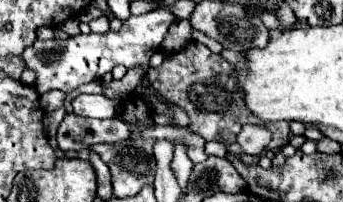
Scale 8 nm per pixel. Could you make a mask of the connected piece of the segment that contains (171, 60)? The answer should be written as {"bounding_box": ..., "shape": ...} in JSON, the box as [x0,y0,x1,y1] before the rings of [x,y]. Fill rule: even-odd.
{"bounding_box":[146,41,290,155],"shape":[[[194,41],[194,43],[188,43],[184,49],[180,49],[178,53],[168,55],[160,67],[150,67],[146,77],[152,89],[164,95],[170,103],[180,105],[190,115],[190,131],[202,135],[206,141],[222,141],[226,143],[228,151],[240,155],[236,135],[240,133],[242,125],[252,123],[272,131],[272,147],[286,145],[290,135],[288,121],[264,123],[256,119],[244,103],[244,91],[238,87],[234,73],[236,73],[234,67],[226,59],[210,53],[206,45]]]}

